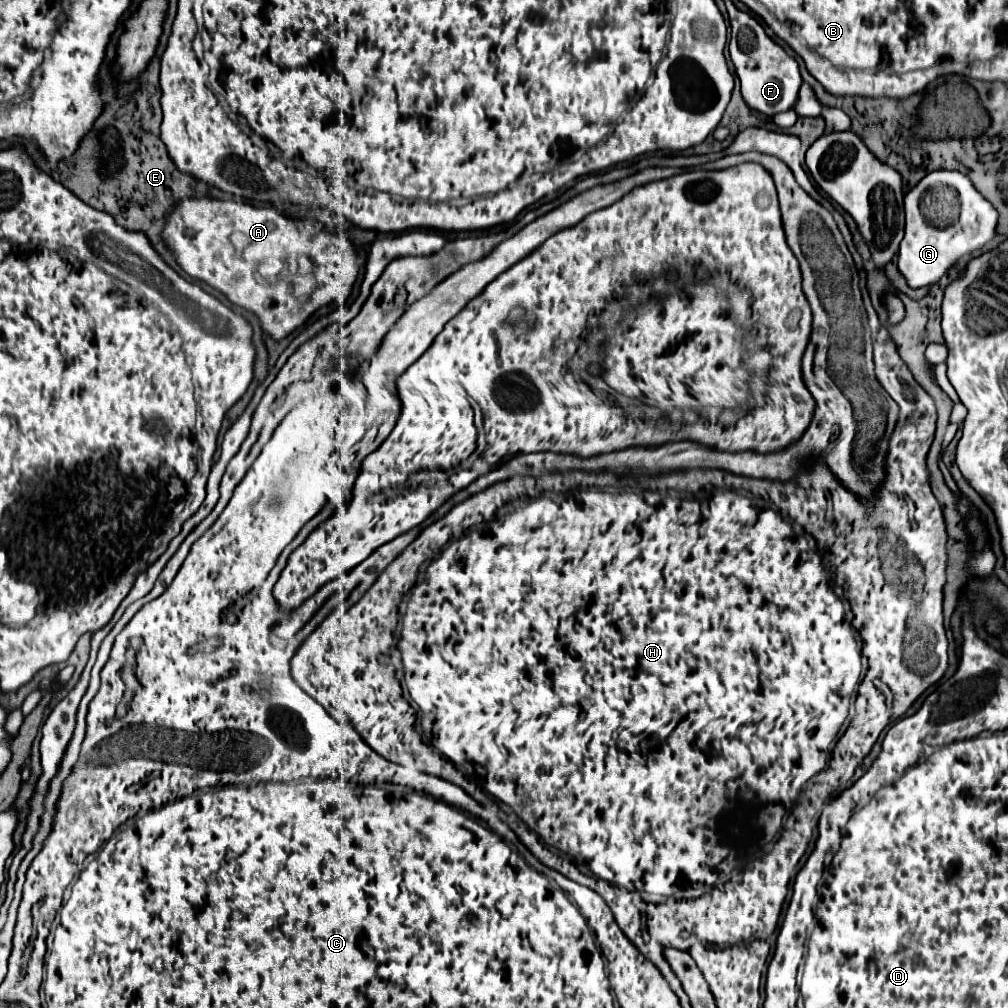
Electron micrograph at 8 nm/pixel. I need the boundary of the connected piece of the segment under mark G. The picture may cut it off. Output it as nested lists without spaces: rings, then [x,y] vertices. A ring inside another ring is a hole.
[[[938,168],[924,176],[905,194],[904,212],[904,238],[898,250],[898,270],[910,288],[936,284],[952,266],[956,266],[962,256],[984,248],[996,236],[998,210],[972,186],[972,180],[960,170]]]

